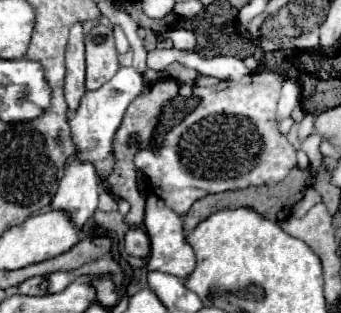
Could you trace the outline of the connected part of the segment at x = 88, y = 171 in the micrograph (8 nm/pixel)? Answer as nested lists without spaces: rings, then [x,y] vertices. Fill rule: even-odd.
[[[72,155],[50,207],[70,211],[72,219],[84,225],[98,207],[98,189],[100,183],[94,163],[80,161],[78,155]]]

